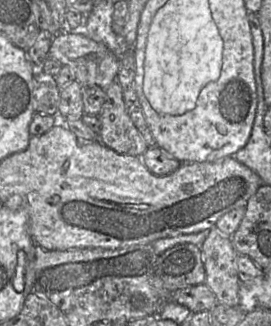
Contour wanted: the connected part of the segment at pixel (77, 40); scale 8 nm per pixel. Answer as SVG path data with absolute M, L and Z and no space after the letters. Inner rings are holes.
M61 31L52 37L48 58L58 60L62 65L69 66L77 82L83 87L99 86L106 90L117 80L120 58L105 45L87 37L81 31Z

